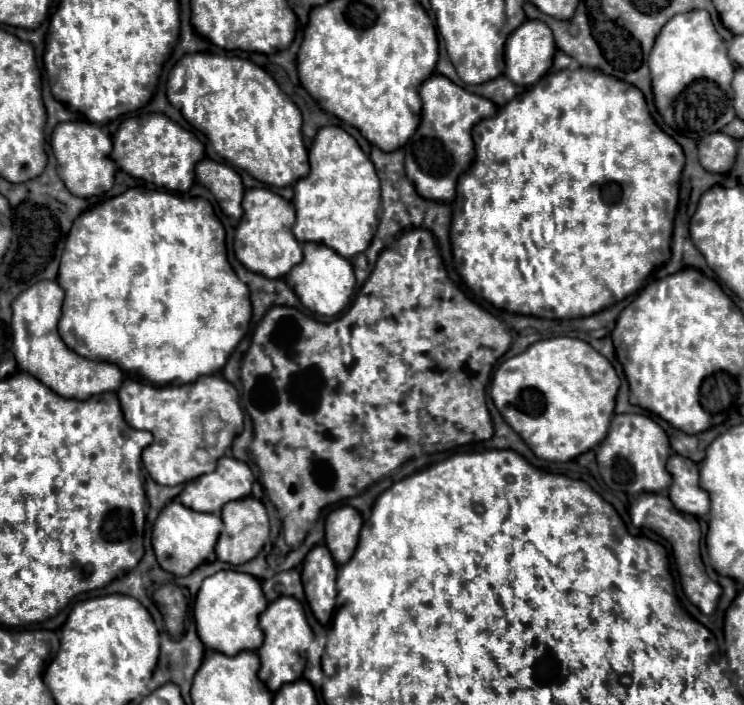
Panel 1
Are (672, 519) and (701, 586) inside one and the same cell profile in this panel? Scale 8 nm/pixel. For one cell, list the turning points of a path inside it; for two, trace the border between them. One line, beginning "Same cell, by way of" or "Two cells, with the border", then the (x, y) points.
Same cell, by way of (685, 554)

